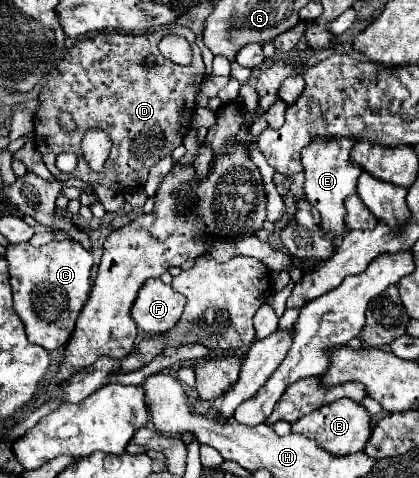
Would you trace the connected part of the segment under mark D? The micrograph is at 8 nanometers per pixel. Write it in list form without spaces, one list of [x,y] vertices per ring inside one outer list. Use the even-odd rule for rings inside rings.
[[[168,26],[162,30],[154,30],[142,36],[130,36],[130,34],[106,34],[100,32],[94,38],[86,38],[80,40],[76,44],[72,44],[68,48],[68,54],[64,56],[64,66],[58,70],[58,78],[54,80],[54,76],[48,76],[48,82],[44,84],[40,98],[42,98],[42,106],[38,110],[38,114],[34,116],[34,144],[42,154],[42,160],[46,164],[46,168],[58,178],[62,176],[56,168],[56,156],[60,152],[74,152],[78,156],[78,166],[76,172],[70,174],[74,178],[80,178],[88,184],[102,184],[106,188],[112,188],[116,192],[122,192],[124,188],[130,186],[144,186],[146,178],[148,178],[148,170],[164,156],[170,156],[172,150],[176,146],[182,144],[188,128],[190,128],[190,112],[194,112],[194,96],[200,90],[200,84],[204,82],[204,62],[202,62],[202,54],[200,48],[194,42],[194,32],[184,28],[184,26]],[[166,34],[180,34],[184,38],[188,38],[188,42],[192,44],[192,54],[194,60],[190,66],[178,66],[172,60],[166,60],[160,50],[158,50],[158,42],[166,36]],[[152,54],[156,56],[156,66],[152,70],[148,70],[144,66],[144,58]],[[60,112],[68,112],[72,114],[74,122],[76,122],[76,130],[74,132],[66,132],[60,124],[58,124],[58,116]],[[88,128],[102,128],[110,134],[112,138],[112,150],[110,156],[104,164],[102,172],[94,172],[90,170],[90,166],[86,164],[86,160],[82,158],[80,152],[80,140],[84,136],[84,132]]]

